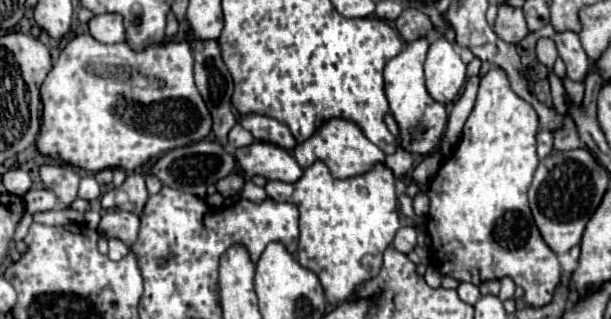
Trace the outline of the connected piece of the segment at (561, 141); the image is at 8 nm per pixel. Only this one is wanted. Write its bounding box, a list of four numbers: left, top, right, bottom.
[554,114,584,150]

